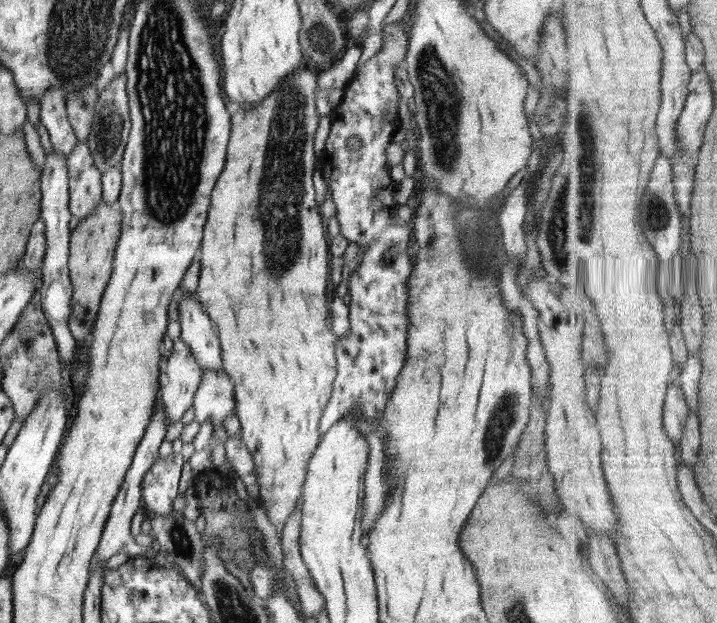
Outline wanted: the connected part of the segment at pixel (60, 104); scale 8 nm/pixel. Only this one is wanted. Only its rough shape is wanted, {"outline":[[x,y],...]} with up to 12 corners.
{"outline":[[45,90],[39,116],[67,162],[77,144],[65,90]]}

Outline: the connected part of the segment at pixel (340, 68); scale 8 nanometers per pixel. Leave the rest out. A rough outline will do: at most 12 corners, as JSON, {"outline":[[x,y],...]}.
{"outline":[[347,38],[345,55],[317,74],[316,112],[331,116],[328,90],[355,77],[360,45]]}

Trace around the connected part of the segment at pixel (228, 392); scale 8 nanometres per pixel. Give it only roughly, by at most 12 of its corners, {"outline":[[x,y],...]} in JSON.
{"outline":[[203,370],[195,419],[213,425],[235,412],[234,383]]}

